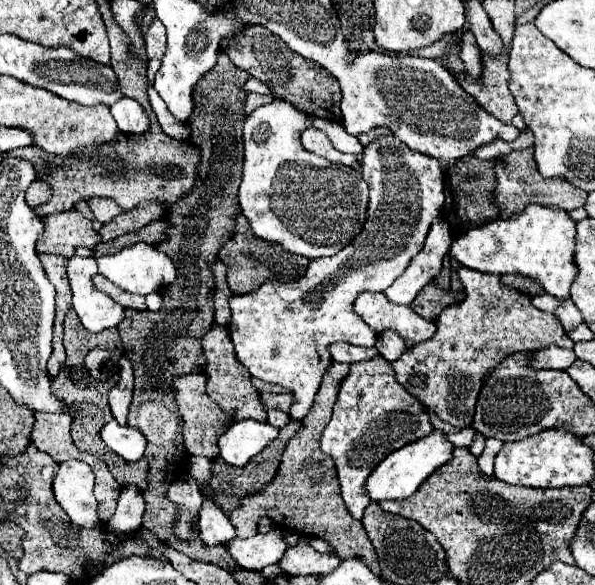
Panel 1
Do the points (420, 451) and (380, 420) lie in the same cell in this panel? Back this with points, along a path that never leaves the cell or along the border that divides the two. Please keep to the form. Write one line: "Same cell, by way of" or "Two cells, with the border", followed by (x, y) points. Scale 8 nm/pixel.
Two cells, with the border (376, 467), (394, 451), (415, 443), (418, 439), (426, 437), (426, 435), (431, 435), (435, 429)

